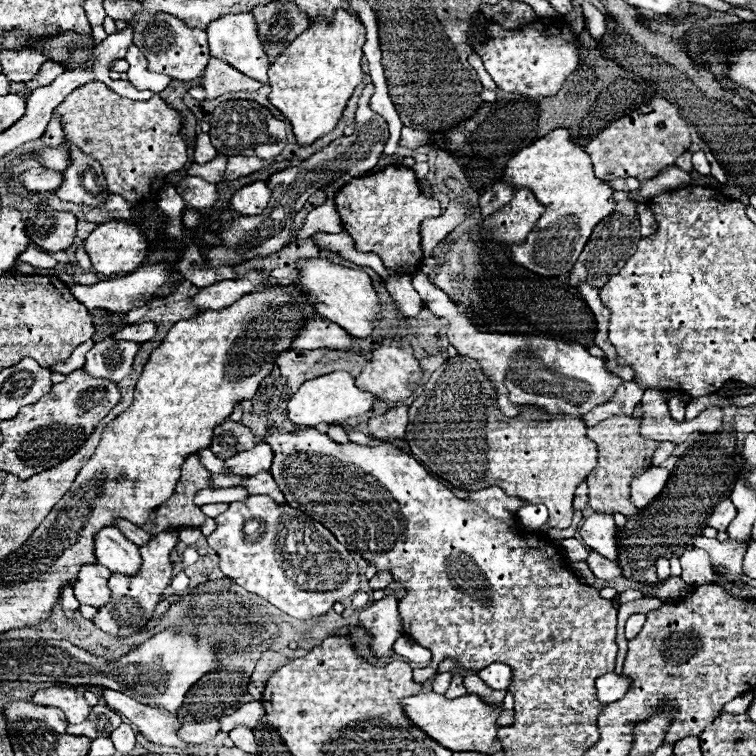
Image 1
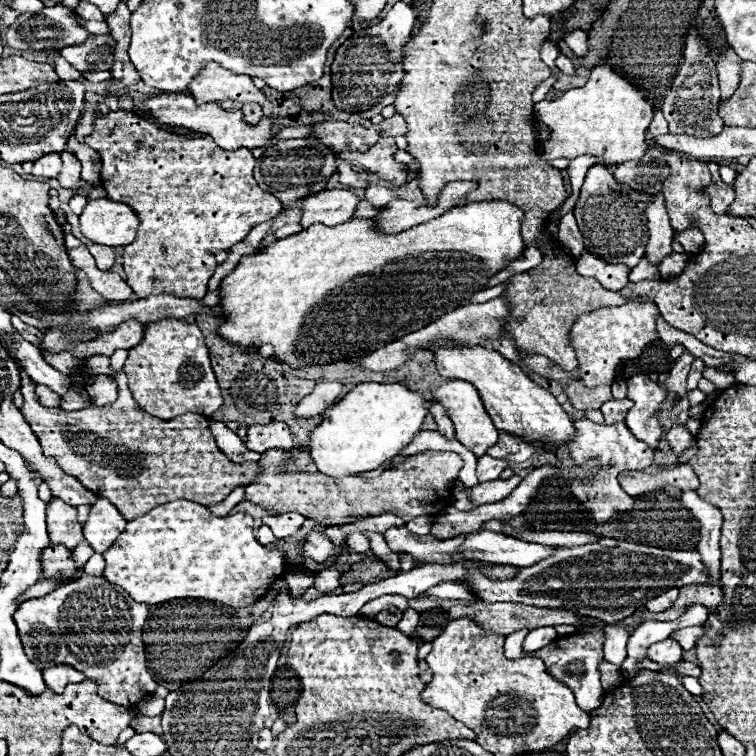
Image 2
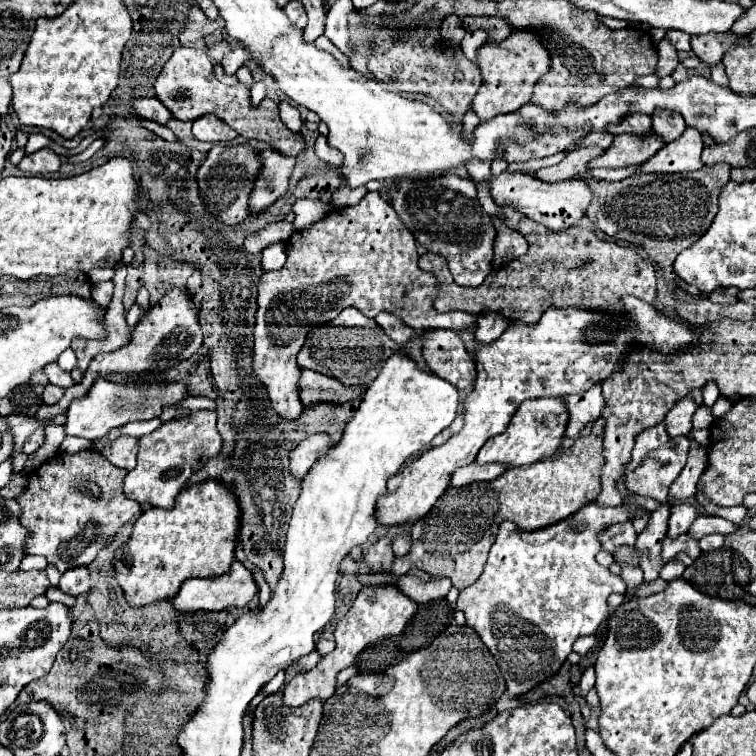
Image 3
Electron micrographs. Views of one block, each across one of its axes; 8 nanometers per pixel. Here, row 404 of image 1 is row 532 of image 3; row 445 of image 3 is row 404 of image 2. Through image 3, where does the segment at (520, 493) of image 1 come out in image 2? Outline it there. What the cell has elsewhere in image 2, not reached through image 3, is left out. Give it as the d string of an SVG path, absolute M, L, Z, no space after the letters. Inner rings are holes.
M572 382L572 384L564 386L564 392L568 394L568 400L574 404L574 408L576 408L576 410L600 408L604 402L612 400L610 386L586 388L582 382Z

